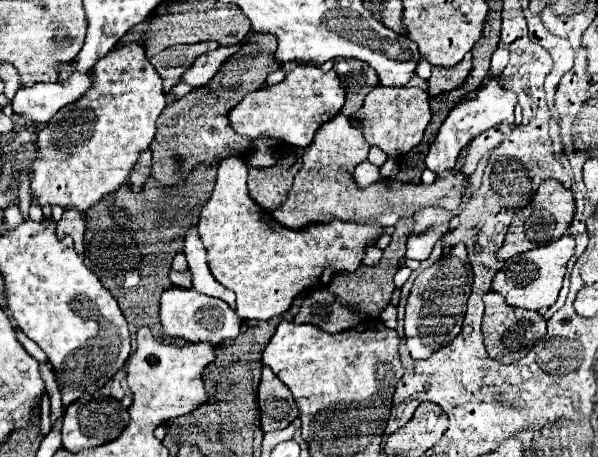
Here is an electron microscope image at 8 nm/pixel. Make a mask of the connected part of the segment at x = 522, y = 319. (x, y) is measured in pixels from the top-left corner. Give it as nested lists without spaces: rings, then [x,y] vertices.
[[[487,292],[483,296],[485,302],[485,316],[483,316],[483,340],[487,348],[487,356],[501,362],[501,364],[511,364],[521,360],[531,346],[545,334],[545,318],[539,316],[537,312],[531,310],[521,310],[505,304],[505,300],[497,292]]]

